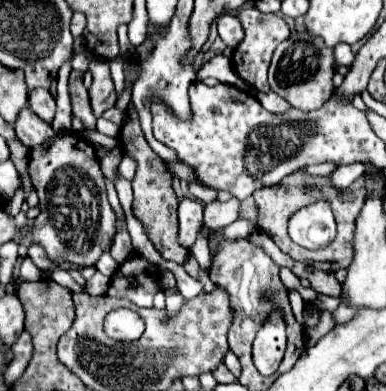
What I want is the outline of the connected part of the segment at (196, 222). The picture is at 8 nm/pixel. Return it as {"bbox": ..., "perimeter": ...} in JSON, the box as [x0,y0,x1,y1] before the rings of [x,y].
{"bbox":[178,198,202,250],"perimeter":[[[184,198],[178,206],[178,220],[180,220],[180,232],[178,232],[178,238],[180,238],[180,244],[190,250],[196,242],[196,236],[198,236],[198,230],[202,228],[202,204],[196,202],[196,200],[190,200],[190,198]]]}

